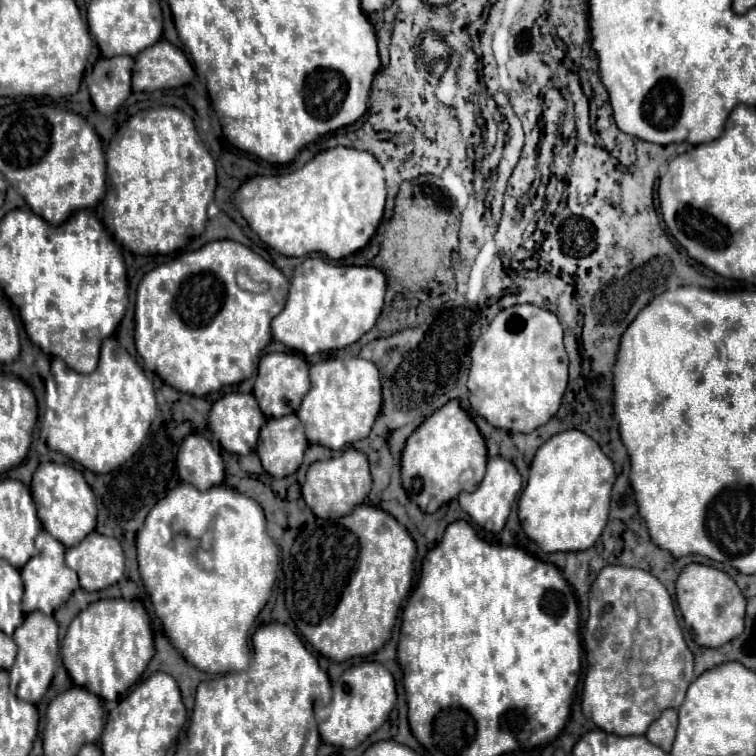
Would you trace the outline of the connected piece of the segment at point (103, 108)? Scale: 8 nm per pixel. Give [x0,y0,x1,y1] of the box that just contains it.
[90,57,132,115]

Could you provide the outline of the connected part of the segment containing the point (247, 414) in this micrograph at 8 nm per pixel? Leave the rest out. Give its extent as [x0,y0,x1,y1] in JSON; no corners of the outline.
[208,393,264,455]

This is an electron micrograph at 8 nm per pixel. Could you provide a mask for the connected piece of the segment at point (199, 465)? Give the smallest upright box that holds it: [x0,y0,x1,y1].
[178,435,224,489]

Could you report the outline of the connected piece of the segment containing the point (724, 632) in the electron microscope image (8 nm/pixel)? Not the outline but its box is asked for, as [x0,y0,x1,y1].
[676,563,746,647]

